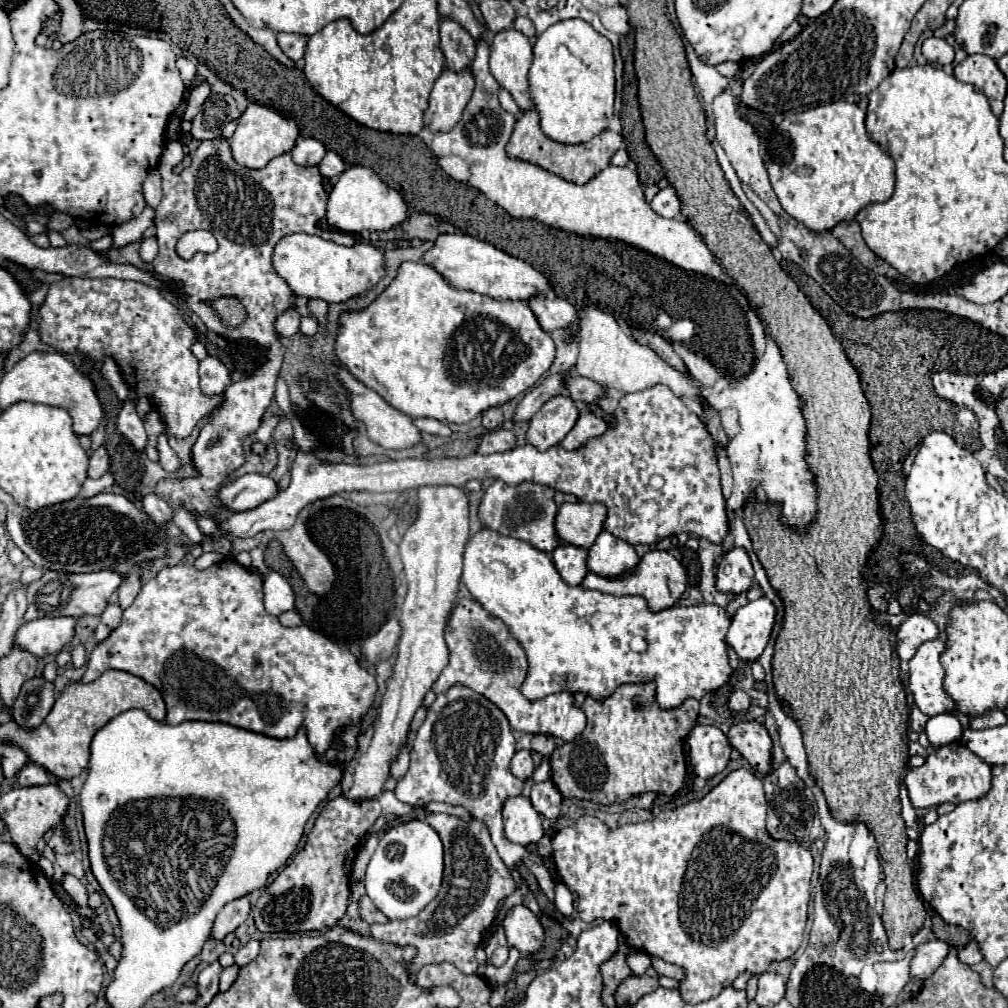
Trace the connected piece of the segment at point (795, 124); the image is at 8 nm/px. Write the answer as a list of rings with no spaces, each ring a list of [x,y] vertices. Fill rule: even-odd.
[[[835,101],[835,103],[817,105],[817,107],[807,109],[803,113],[791,113],[789,117],[785,117],[783,123],[777,125],[775,131],[771,133],[771,141],[767,145],[767,171],[769,171],[769,179],[771,179],[771,185],[773,185],[773,191],[777,193],[777,199],[781,203],[781,207],[793,219],[797,219],[799,223],[803,223],[811,231],[829,231],[829,229],[833,229],[841,221],[855,219],[855,215],[859,213],[859,209],[863,209],[865,205],[875,203],[875,201],[887,201],[893,195],[893,187],[895,187],[895,165],[893,165],[893,159],[877,143],[873,143],[869,139],[869,135],[865,131],[865,111],[861,111],[857,105],[847,103],[847,101]]]

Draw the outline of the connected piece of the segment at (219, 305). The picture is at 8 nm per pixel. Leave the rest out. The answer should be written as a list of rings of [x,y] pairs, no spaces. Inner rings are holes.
[[[217,297],[215,301],[211,301],[211,309],[215,309],[215,315],[227,327],[241,325],[247,319],[247,311],[243,309],[243,305],[239,305],[239,301],[235,301],[235,297]]]

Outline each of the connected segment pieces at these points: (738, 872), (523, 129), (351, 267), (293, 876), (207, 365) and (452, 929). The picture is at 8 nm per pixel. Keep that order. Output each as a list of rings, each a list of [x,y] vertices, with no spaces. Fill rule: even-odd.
[[[735,769],[731,771],[719,785],[715,785],[703,799],[691,801],[677,809],[665,809],[651,821],[635,823],[635,825],[623,825],[615,831],[607,829],[603,821],[591,815],[583,815],[575,821],[575,825],[561,829],[553,837],[553,861],[557,867],[557,873],[561,875],[563,883],[577,893],[577,913],[583,921],[591,923],[593,919],[605,919],[617,923],[619,931],[627,937],[627,943],[639,951],[645,951],[649,955],[661,957],[667,963],[673,963],[685,971],[685,979],[681,981],[681,995],[687,1003],[701,1003],[711,997],[715,997],[721,989],[729,987],[741,973],[765,973],[767,967],[773,961],[783,961],[793,957],[793,953],[803,943],[803,931],[807,921],[807,905],[809,905],[809,883],[813,873],[813,857],[811,851],[795,841],[777,841],[773,839],[765,829],[765,813],[767,813],[767,801],[763,793],[763,781],[755,777],[749,769]]]
[[[529,109],[529,111],[523,111],[523,115],[517,119],[515,129],[513,129],[511,139],[509,139],[509,143],[507,143],[505,149],[507,149],[507,155],[509,155],[511,159],[521,159],[521,161],[539,165],[541,169],[551,171],[551,173],[559,175],[559,177],[565,179],[565,181],[583,185],[583,183],[587,183],[591,177],[595,177],[601,169],[605,169],[605,167],[611,163],[611,155],[613,155],[621,145],[623,145],[623,137],[621,137],[619,133],[609,131],[609,129],[603,131],[601,135],[593,137],[593,139],[587,141],[587,143],[579,143],[579,145],[555,143],[555,141],[551,141],[547,135],[543,135],[541,125],[539,125],[539,115],[537,115],[537,111]]]
[[[305,233],[285,235],[273,249],[271,265],[295,295],[319,297],[327,303],[343,303],[353,295],[363,295],[385,275],[383,253],[373,245],[355,243],[353,247],[343,247]]]
[[[383,791],[379,797],[367,801],[351,801],[343,795],[327,801],[319,811],[303,851],[291,857],[275,877],[275,881],[265,889],[253,907],[253,919],[259,931],[321,931],[331,929],[343,919],[349,905],[349,877],[353,869],[355,855],[365,833],[373,827],[379,815],[407,815],[415,807],[401,803],[391,791]]]
[[[205,357],[199,363],[199,379],[201,379],[201,391],[205,395],[221,395],[225,387],[231,385],[227,367],[215,357]]]
[[[429,813],[425,821],[439,833],[445,847],[445,873],[441,889],[417,917],[371,925],[371,937],[399,947],[413,947],[417,953],[409,963],[405,963],[409,975],[415,975],[423,965],[443,961],[453,963],[461,973],[469,975],[479,967],[475,949],[481,941],[481,933],[493,923],[501,899],[515,891],[515,883],[507,865],[503,865],[497,855],[483,821],[475,819],[467,823],[445,813]]]

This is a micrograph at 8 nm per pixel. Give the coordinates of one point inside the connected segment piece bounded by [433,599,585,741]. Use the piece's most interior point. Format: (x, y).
(482, 654)

